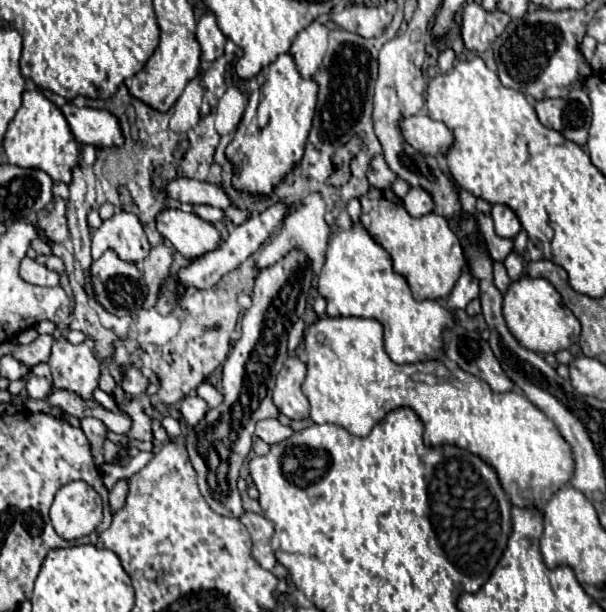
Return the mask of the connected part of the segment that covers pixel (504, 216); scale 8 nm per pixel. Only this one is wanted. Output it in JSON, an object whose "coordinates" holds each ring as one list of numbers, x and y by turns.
{"coordinates":[[494,204,492,206,492,220,496,224,496,234,502,238,514,238,520,232,520,220,518,216,504,204]]}

